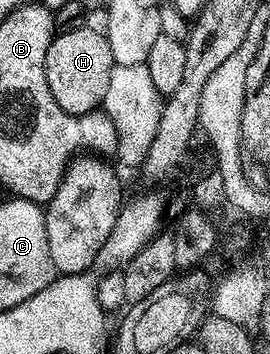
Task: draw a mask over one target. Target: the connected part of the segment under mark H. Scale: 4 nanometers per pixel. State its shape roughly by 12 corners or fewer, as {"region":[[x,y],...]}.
{"region":[[103,32],[56,33],[50,95],[71,117],[101,108],[116,66]]}

